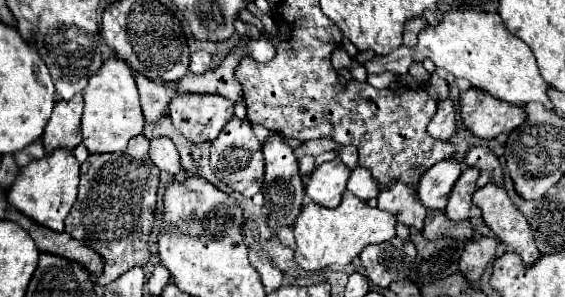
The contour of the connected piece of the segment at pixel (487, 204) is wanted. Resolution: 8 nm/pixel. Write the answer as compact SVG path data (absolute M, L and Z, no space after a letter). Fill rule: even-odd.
M489 182L483 188L477 188L473 192L473 202L481 208L483 220L495 232L495 236L505 242L509 250L517 252L527 266L541 256L525 216L521 210L517 210L517 206L513 206L503 186Z

